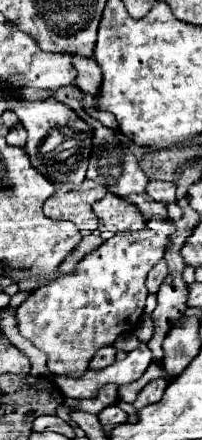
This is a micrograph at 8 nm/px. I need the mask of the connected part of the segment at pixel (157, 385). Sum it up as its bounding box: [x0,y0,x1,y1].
[134,377,168,409]

